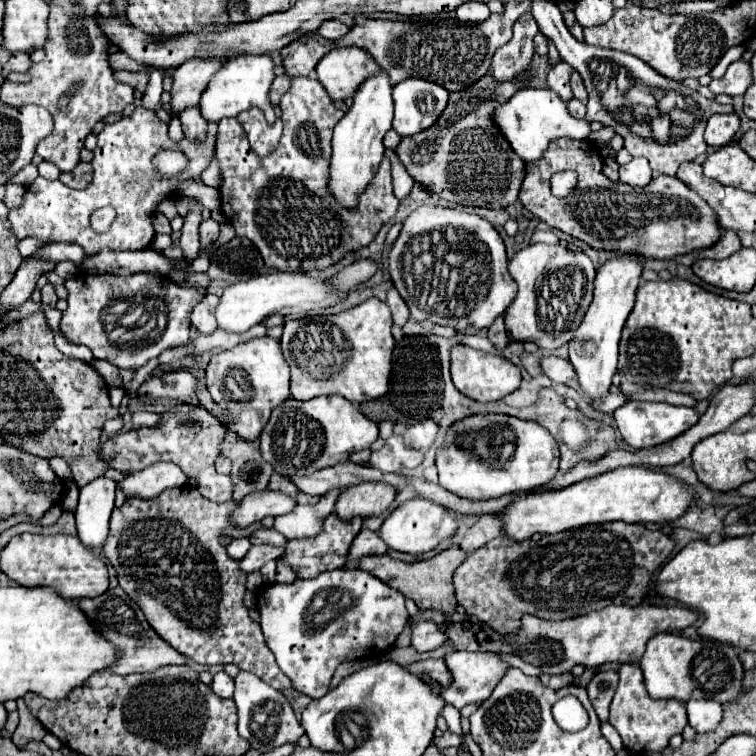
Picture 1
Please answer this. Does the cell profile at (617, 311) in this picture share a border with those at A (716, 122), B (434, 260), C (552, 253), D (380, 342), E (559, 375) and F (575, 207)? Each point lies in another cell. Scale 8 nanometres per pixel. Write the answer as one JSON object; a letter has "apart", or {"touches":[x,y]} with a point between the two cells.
{"A":"apart","B":"apart","C":{"touches":[587,308]},"D":"apart","E":{"touches":[573,368]},"F":{"touches":[633,255]}}

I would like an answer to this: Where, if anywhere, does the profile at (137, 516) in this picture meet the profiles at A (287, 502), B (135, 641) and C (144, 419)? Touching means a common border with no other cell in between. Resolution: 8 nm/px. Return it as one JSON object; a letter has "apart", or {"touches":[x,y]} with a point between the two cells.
{"A":{"touches":[233,514]},"B":{"touches":[151,625]},"C":"apart"}

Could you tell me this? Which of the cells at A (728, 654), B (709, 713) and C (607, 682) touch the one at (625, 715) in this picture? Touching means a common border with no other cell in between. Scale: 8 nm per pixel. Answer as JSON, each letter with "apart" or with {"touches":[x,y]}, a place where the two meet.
{"A":{"touches":[653,698]},"B":{"touches":[686,714]},"C":{"touches":[613,696]}}

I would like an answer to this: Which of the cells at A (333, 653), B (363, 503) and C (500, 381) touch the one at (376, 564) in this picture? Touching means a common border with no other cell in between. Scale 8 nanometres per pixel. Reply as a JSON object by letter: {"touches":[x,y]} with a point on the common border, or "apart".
{"A":{"touches":[382,581]},"B":"apart","C":"apart"}

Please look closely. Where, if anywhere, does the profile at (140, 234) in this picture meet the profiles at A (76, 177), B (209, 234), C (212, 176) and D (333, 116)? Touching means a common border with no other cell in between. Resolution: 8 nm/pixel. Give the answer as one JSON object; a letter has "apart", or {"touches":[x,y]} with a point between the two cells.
{"A":{"touches":[78,188]},"B":"apart","C":{"touches":[209,164]},"D":{"touches":[216,137]}}

